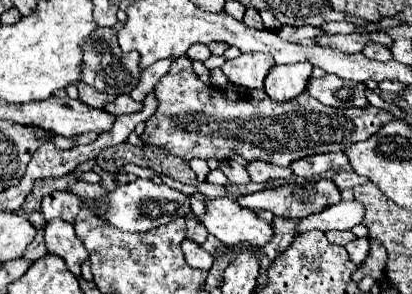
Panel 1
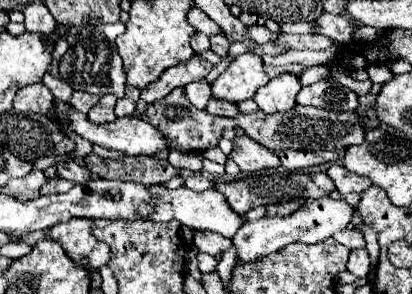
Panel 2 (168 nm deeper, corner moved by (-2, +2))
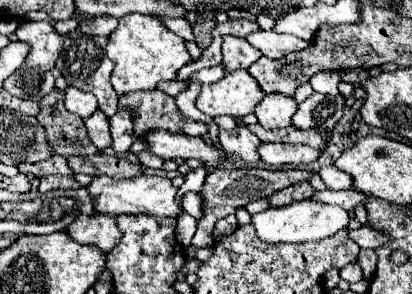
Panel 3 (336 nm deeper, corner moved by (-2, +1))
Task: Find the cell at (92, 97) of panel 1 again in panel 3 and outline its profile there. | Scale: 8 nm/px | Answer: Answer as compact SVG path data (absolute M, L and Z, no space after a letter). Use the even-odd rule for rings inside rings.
M67 86L65 88L65 108L81 118L87 118L97 110L97 102L95 102L93 94L87 94L87 92L75 90L73 86Z

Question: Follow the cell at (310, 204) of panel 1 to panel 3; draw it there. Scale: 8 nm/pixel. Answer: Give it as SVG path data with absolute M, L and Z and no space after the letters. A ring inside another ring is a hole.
M217 168L217 170L209 170L203 190L199 192L199 196L203 198L203 216L197 220L197 232L193 236L193 246L197 248L211 248L213 246L213 226L217 220L235 214L237 208L259 200L259 198L269 198L273 192L291 186L295 182L307 180L311 176L311 172L307 170L261 170L261 168Z

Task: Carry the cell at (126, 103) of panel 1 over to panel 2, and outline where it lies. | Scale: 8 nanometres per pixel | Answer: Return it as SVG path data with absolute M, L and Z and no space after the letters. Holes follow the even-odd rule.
M103 95L101 101L89 111L89 119L93 123L103 123L103 121L115 121L115 103L117 97L115 95Z

